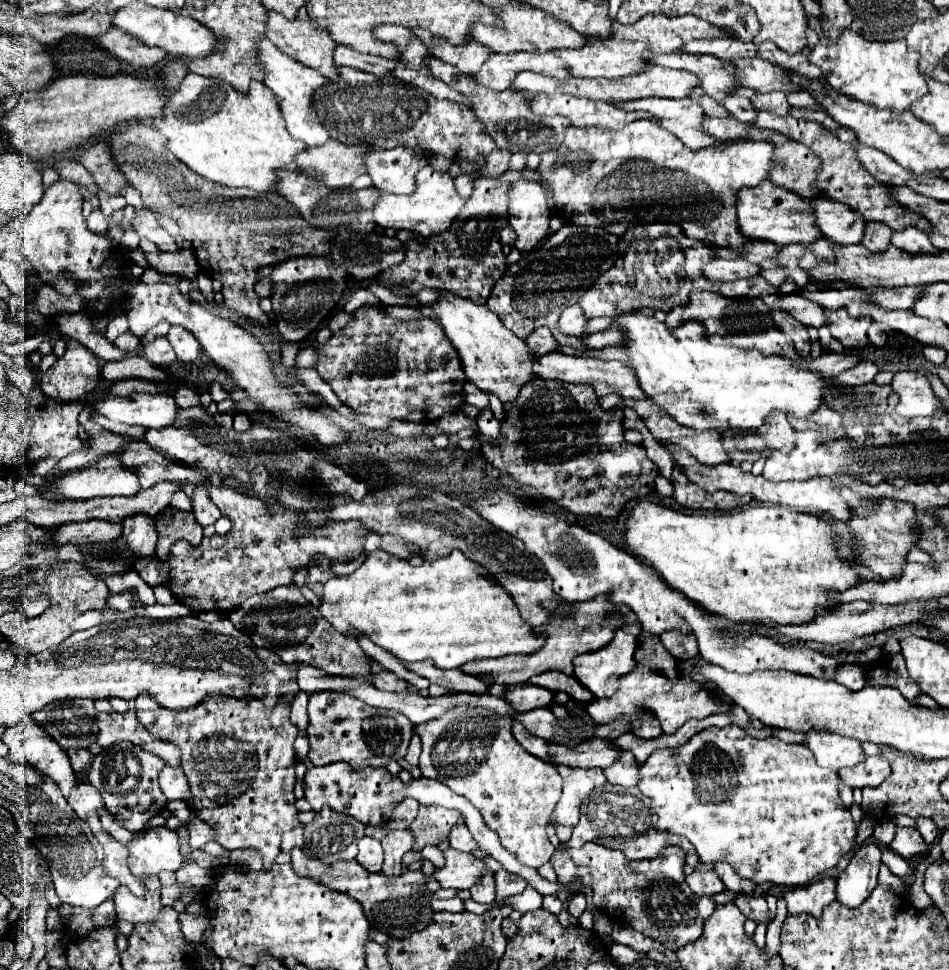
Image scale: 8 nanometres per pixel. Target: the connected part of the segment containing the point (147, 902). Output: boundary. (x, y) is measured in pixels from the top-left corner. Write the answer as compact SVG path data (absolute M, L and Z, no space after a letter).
M118 889L118 893L114 895L114 903L118 919L130 921L134 925L154 921L154 917L158 917L158 913L162 911L158 891L148 891L144 897L136 897L128 889Z

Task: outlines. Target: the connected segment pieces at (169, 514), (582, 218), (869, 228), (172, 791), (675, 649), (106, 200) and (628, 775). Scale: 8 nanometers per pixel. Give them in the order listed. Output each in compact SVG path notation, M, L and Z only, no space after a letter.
M166 509L166 519L156 523L158 527L158 553L166 553L168 545L178 539L186 539L192 546L198 546L203 539L203 528L196 525L190 513Z
M638 119L620 131L576 128L566 129L564 143L544 153L536 169L552 191L554 215L564 223L594 225L612 235L624 235L646 221L678 223L686 237L712 245L744 245L750 263L776 257L776 245L742 237L734 221L738 189L768 179L772 145L766 141L736 139L692 151L650 119Z
M874 221L866 223L862 245L874 253L886 251L890 245L890 235L892 235L892 229L886 223L874 223Z
M166 765L166 769L160 773L160 789L164 791L168 801L174 799L190 801L190 787L182 769L172 769Z
M672 629L672 631L662 633L660 641L670 651L670 655L676 657L678 661L688 661L688 659L698 657L698 645L690 633L682 633L678 629Z
M98 189L96 197L98 197L100 205L102 205L100 209L102 209L104 217L110 217L116 209L124 209L124 207L126 207L126 201L124 201L124 197L122 197L122 195L108 195L106 191Z
M624 749L620 751L618 761L614 761L610 767L604 769L604 775L612 785L622 785L624 789L634 787L638 783L638 763L634 755L628 749Z

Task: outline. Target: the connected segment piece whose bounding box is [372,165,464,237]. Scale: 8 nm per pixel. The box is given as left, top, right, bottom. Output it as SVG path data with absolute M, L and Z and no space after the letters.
M426 165L416 175L416 189L410 195L394 195L378 191L378 201L374 203L374 221L380 227L390 229L406 229L420 237L432 237L450 227L450 223L460 215L460 209L464 205L464 199L456 195L454 183L448 173L440 173L432 169L432 165Z

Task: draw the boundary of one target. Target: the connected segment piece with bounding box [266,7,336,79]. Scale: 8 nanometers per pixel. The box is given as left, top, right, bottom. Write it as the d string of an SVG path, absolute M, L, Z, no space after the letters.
M304 7L298 9L294 19L286 19L286 17L282 17L282 13L266 11L266 37L270 41L274 41L274 45L280 51L294 57L296 61L320 71L328 79L336 77L336 65L334 65L334 59L332 59L332 51L334 51L336 43L330 39L330 35L324 29L318 29L316 25L310 25L310 21L306 19L306 9Z

